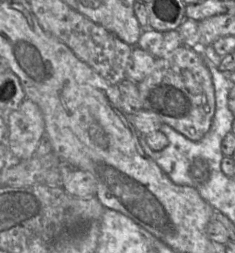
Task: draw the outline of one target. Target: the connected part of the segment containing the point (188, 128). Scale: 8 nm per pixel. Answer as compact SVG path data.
M181 46L163 58L156 58L152 72L135 83L124 79L117 85L123 110L133 115L141 110L157 114L164 124L192 141L201 140L209 131L216 101L212 77L198 49Z

